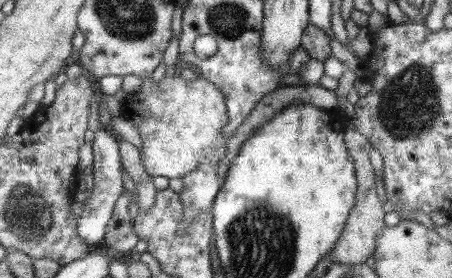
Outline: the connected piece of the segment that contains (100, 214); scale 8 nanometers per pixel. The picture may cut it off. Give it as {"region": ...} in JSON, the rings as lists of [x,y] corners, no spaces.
{"region":[[[105,130],[94,132],[94,141],[92,142],[94,162],[92,164],[92,173],[94,179],[93,191],[86,200],[85,207],[80,217],[81,237],[89,244],[97,247],[105,235],[108,221],[114,212],[115,204],[123,193],[123,180],[121,177],[122,161],[120,160],[120,143],[117,139]]]}

